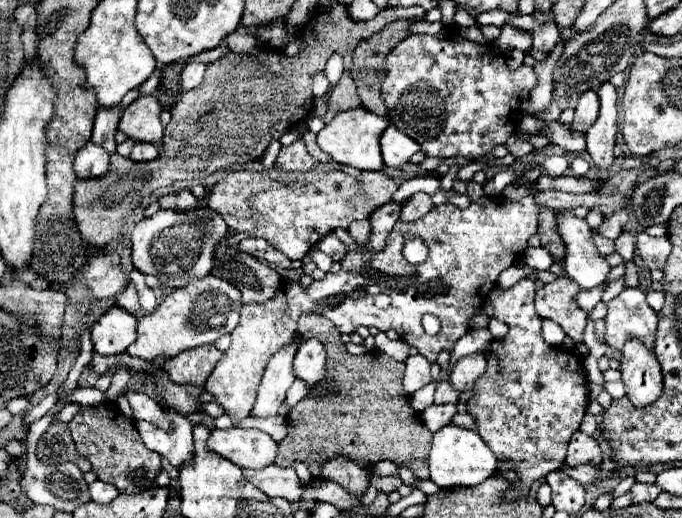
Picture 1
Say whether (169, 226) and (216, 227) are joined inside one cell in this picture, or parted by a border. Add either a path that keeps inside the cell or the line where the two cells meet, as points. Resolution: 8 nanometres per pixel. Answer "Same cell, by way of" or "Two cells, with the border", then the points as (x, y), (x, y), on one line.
Same cell, by way of (172, 218)

